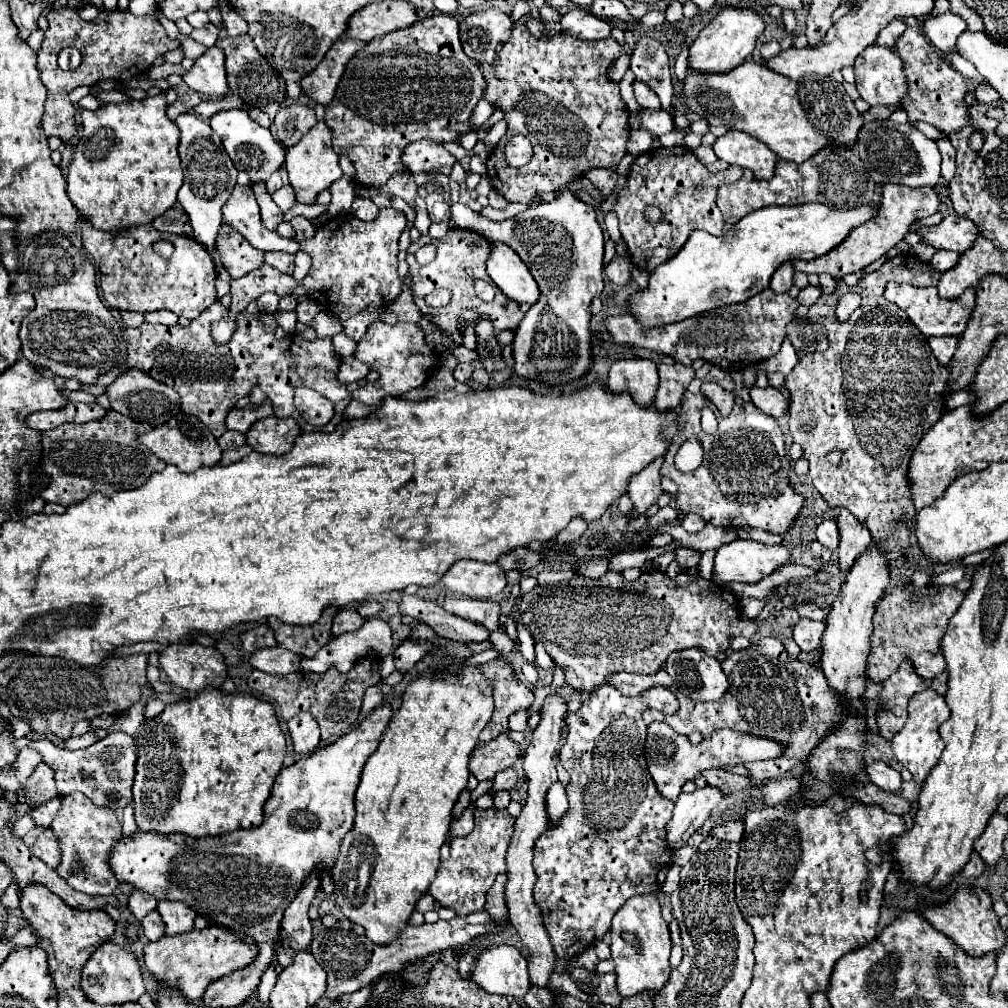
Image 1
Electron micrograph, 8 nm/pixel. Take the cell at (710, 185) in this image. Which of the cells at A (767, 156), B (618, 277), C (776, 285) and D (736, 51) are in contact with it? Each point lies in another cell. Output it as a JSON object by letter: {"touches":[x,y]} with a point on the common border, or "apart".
{"A":{"touches":[736,166]},"B":{"touches":[630,260]},"C":"apart","D":"apart"}

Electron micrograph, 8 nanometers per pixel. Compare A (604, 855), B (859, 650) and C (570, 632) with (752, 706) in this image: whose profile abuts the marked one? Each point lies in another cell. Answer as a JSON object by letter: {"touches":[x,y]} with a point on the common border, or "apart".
{"A":{"touches":[650,688]},"B":{"touches":[836,690]},"C":{"touches":[637,672]}}

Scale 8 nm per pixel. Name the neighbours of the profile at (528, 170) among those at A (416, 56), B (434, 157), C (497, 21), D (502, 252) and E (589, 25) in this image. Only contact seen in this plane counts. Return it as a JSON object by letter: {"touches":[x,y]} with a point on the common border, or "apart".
{"A":{"touches":[484,79]},"B":"apart","C":{"touches":[496,54]},"D":"apart","E":{"touches":[584,39]}}

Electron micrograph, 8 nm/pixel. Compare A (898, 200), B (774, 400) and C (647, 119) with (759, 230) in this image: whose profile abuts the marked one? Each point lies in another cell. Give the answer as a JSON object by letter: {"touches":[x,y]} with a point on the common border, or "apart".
{"A":{"touches":[839,243]},"B":"apart","C":"apart"}

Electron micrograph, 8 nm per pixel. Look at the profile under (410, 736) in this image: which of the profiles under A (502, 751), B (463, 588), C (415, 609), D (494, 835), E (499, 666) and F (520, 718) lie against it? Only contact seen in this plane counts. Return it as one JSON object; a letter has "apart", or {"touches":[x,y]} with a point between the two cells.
{"A":{"touches":[470,756]},"B":"apart","C":{"touches":[458,642]},"D":{"touches":[434,878]},"E":{"touches":[493,701]},"F":"apart"}

